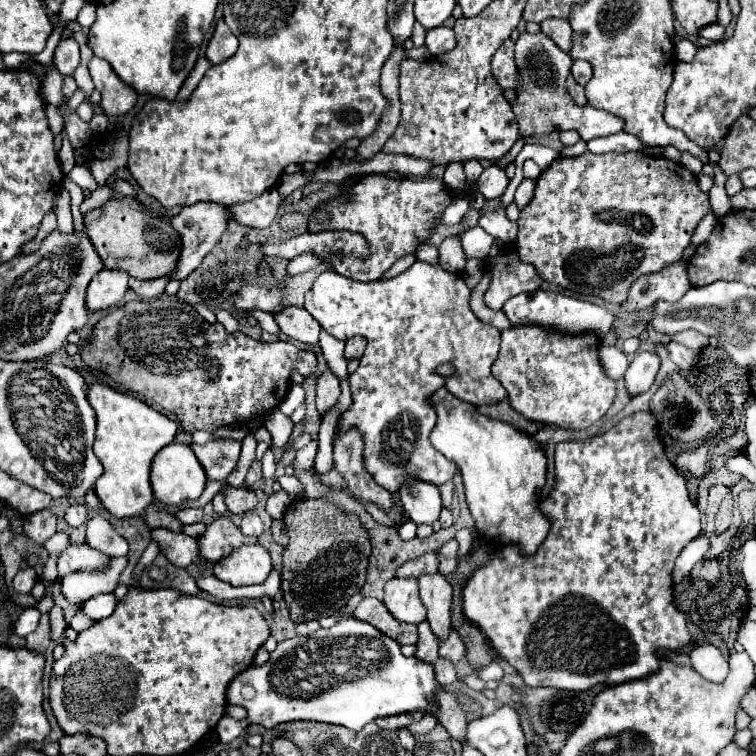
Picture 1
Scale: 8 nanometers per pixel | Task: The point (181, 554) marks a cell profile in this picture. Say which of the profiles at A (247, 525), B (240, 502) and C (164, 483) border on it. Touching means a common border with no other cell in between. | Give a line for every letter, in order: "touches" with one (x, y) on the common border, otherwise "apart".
A: apart
B: apart
C: apart

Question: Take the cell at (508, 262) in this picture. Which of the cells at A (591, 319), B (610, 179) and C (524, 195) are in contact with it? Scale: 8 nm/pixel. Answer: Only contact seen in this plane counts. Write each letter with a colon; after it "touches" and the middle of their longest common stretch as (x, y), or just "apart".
A: touches (518, 294)
B: touches (529, 263)
C: apart

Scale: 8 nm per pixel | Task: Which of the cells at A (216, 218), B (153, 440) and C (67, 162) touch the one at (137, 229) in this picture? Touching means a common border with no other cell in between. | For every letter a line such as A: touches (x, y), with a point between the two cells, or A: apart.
A: touches (181, 245)
B: apart
C: apart

